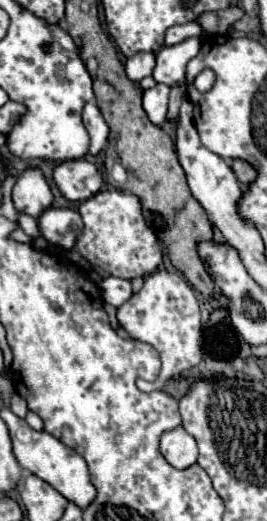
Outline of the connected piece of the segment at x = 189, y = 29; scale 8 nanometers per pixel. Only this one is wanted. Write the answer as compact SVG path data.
M188 22L188 24L178 24L178 26L172 26L166 30L166 40L164 44L166 46L172 46L172 44L178 44L178 42L184 42L186 38L192 38L192 36L204 36L202 28L198 22Z

